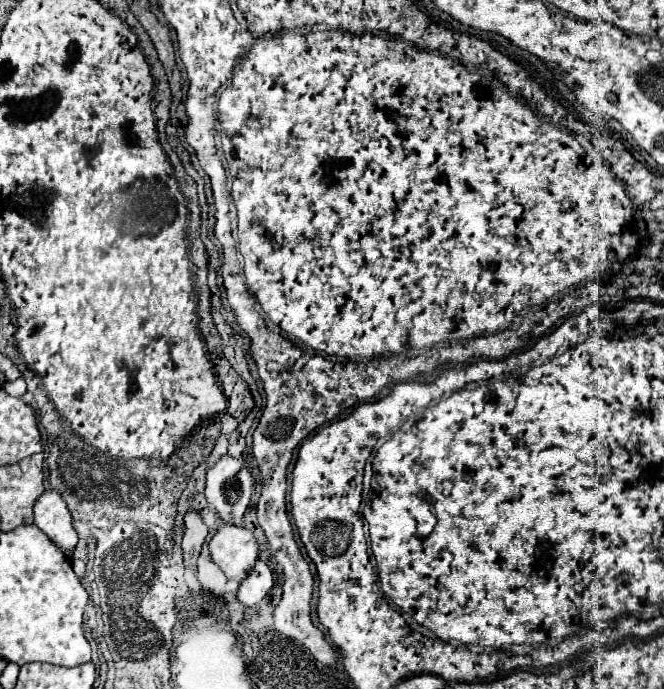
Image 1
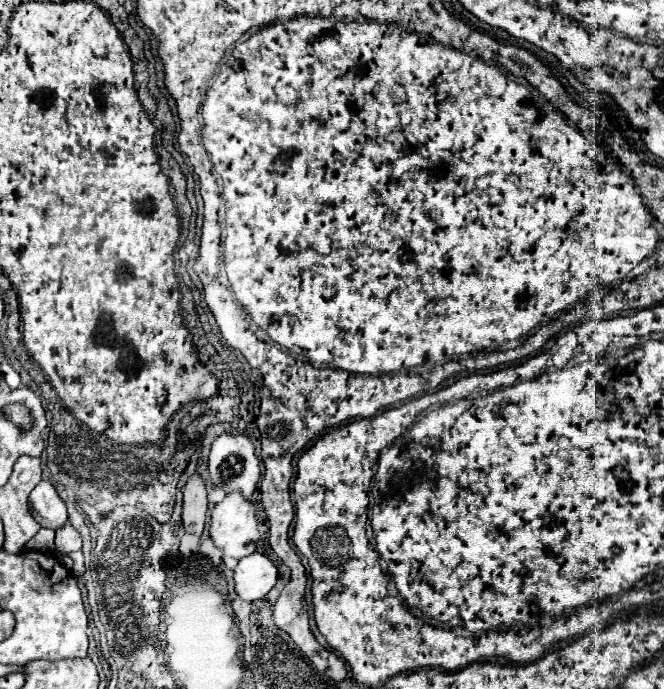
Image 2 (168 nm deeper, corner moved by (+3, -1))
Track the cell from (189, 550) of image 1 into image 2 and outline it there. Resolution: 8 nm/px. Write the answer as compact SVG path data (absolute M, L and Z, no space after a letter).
M193 474L183 486L183 524L187 532L201 534L207 514L207 488L201 474Z

